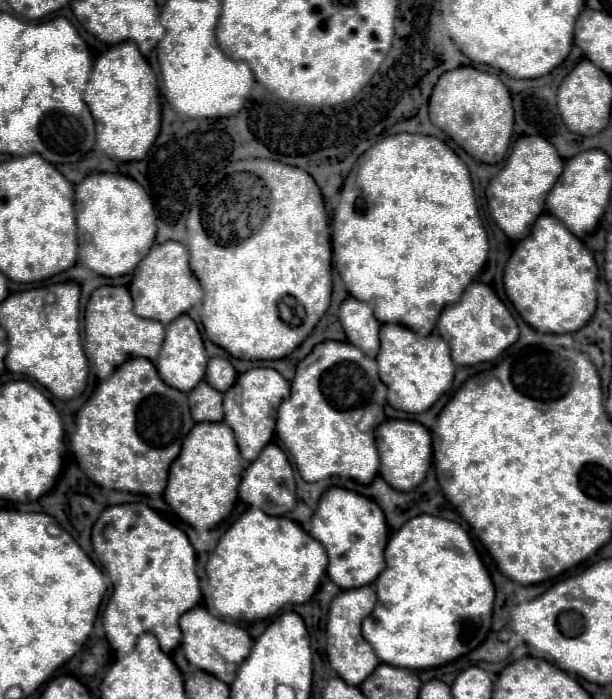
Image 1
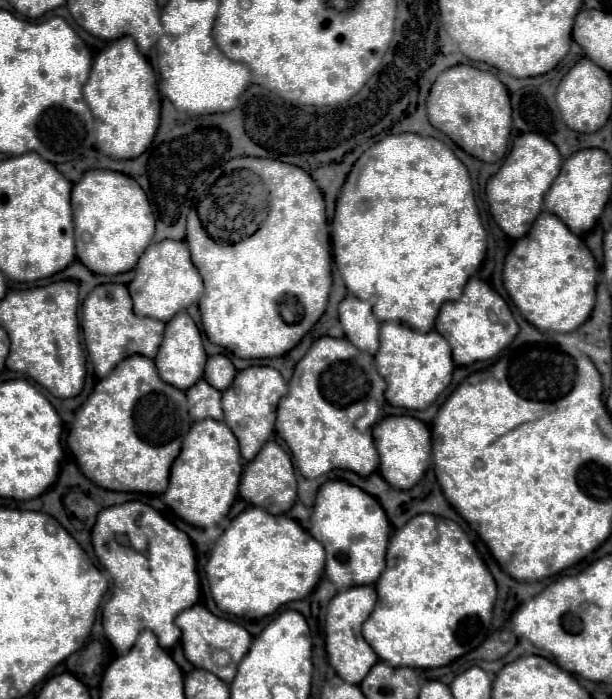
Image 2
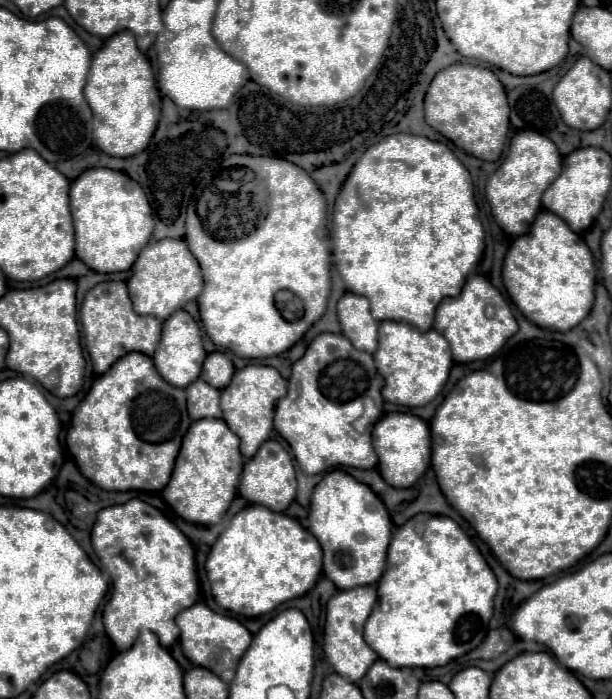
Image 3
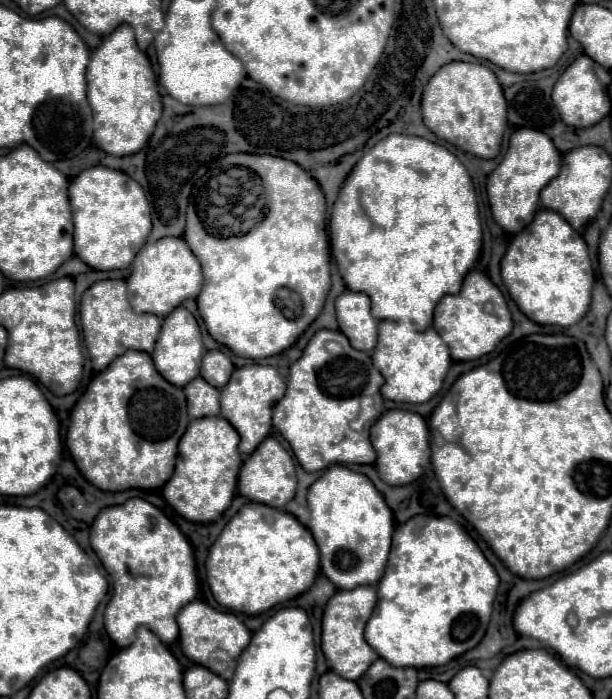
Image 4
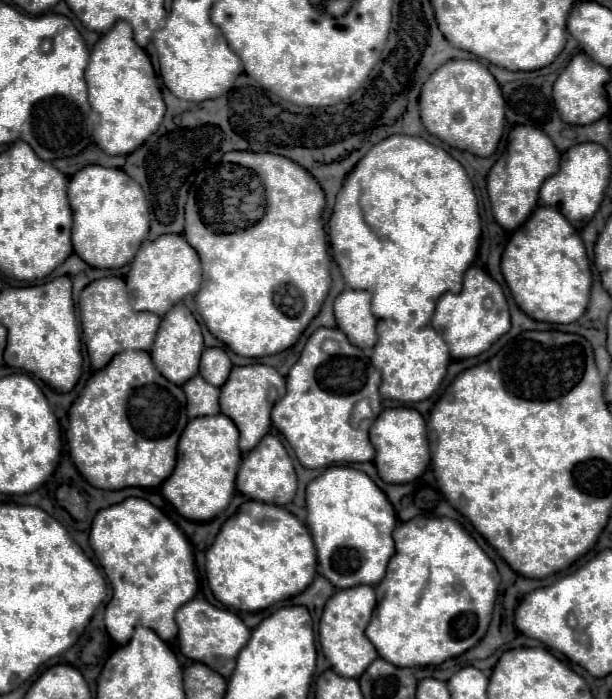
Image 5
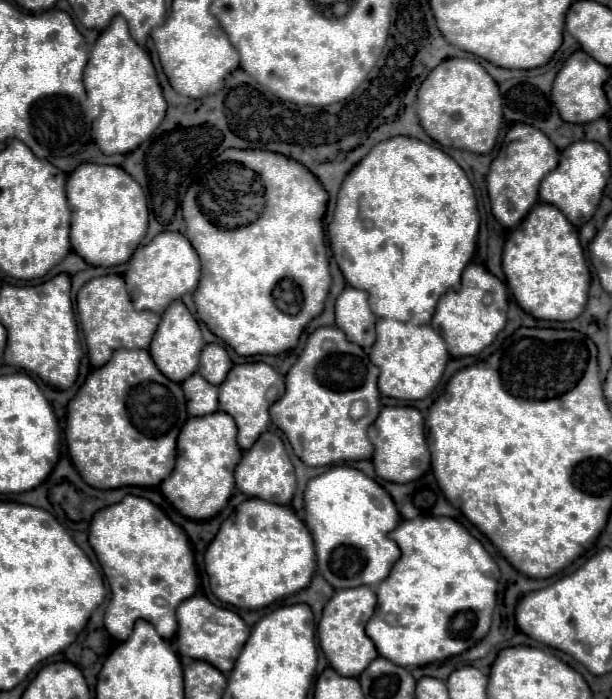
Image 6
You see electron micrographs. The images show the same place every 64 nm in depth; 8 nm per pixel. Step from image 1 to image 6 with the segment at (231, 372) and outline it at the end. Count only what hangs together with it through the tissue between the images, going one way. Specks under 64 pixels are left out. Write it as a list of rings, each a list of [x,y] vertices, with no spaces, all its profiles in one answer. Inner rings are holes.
[[[208,344],[200,356],[200,374],[210,382],[220,386],[226,378],[226,374],[232,368],[232,360],[228,352],[220,344]]]

